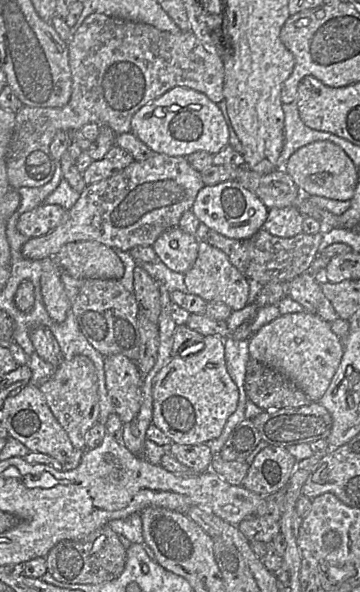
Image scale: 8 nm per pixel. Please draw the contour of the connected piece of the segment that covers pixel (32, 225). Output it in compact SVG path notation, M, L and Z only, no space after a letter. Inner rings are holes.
M42 204L20 215L16 228L27 238L43 236L61 223L66 211L56 204Z

